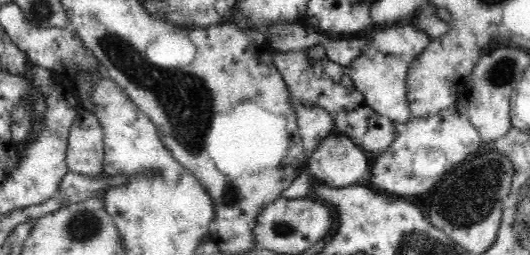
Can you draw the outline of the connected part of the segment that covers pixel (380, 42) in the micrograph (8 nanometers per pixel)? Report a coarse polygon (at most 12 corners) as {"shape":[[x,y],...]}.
{"shape":[[415,23],[370,33],[349,66],[394,122],[412,119],[407,73],[431,39]]}

